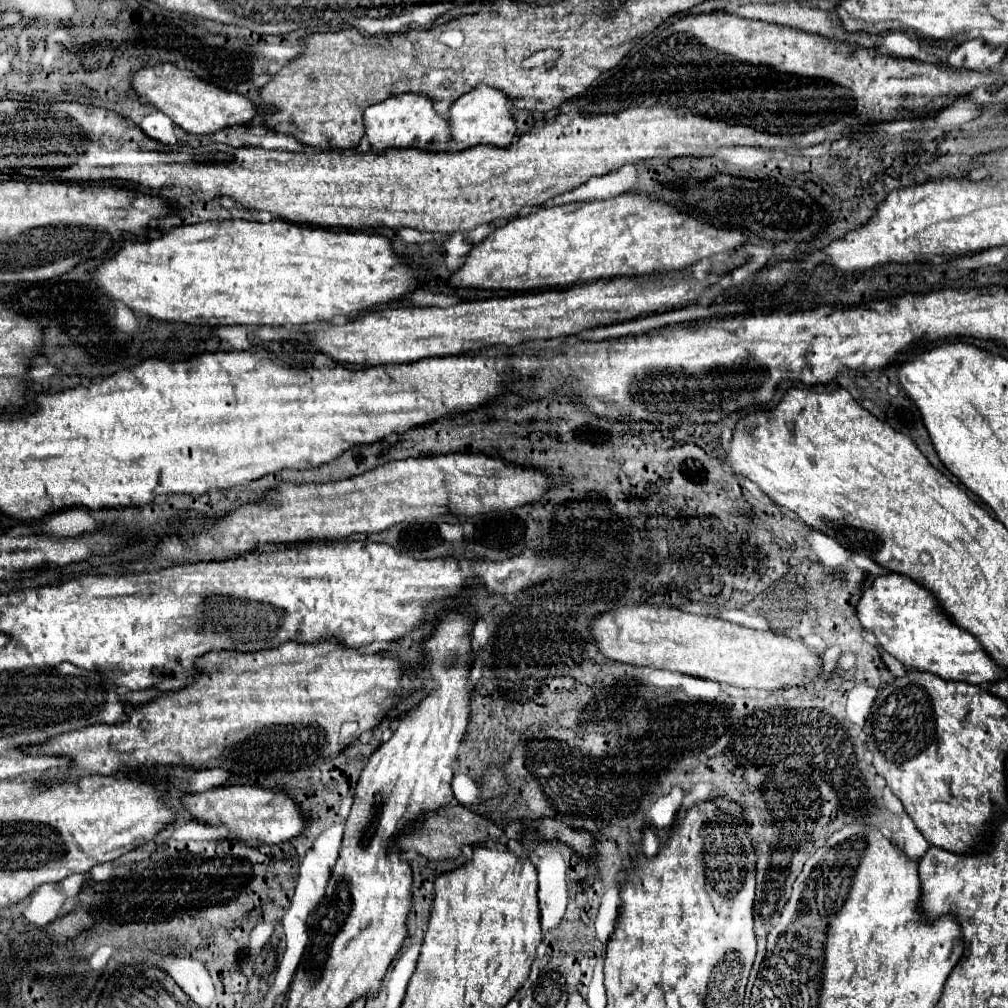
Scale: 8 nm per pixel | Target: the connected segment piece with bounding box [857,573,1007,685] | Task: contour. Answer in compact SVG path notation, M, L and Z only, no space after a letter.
M899 573L877 577L873 587L869 587L859 601L857 617L887 653L911 669L929 671L941 679L965 681L971 685L1001 681L1007 677L1007 671L987 655L983 645L969 631L955 625L941 609L935 595L911 577Z

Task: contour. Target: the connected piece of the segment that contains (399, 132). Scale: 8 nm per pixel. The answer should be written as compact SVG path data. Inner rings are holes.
M401 93L367 107L365 127L367 127L367 139L375 153L381 153L385 149L411 149L411 147L421 151L443 153L449 151L449 143L453 141L449 135L447 117L439 115L433 109L433 101L423 93Z

